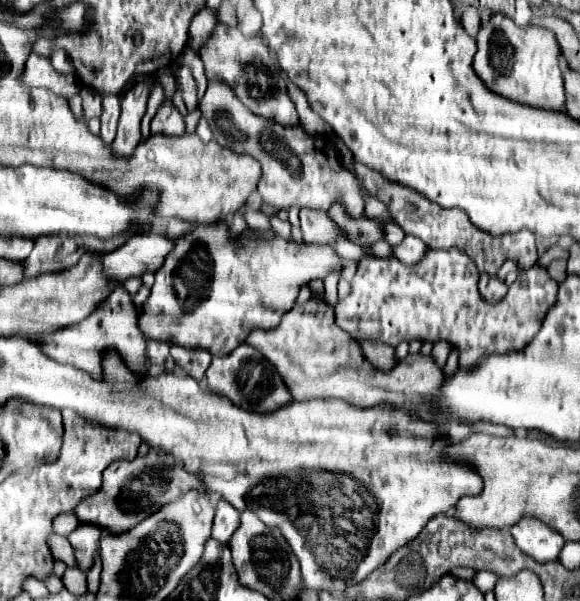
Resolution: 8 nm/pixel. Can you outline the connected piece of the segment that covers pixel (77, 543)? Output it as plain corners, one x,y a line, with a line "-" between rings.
81,523
79,529
75,529
67,539
73,547
73,555
78,563
78,567
88,572
93,565
95,553
99,549
101,529
91,525
91,523

